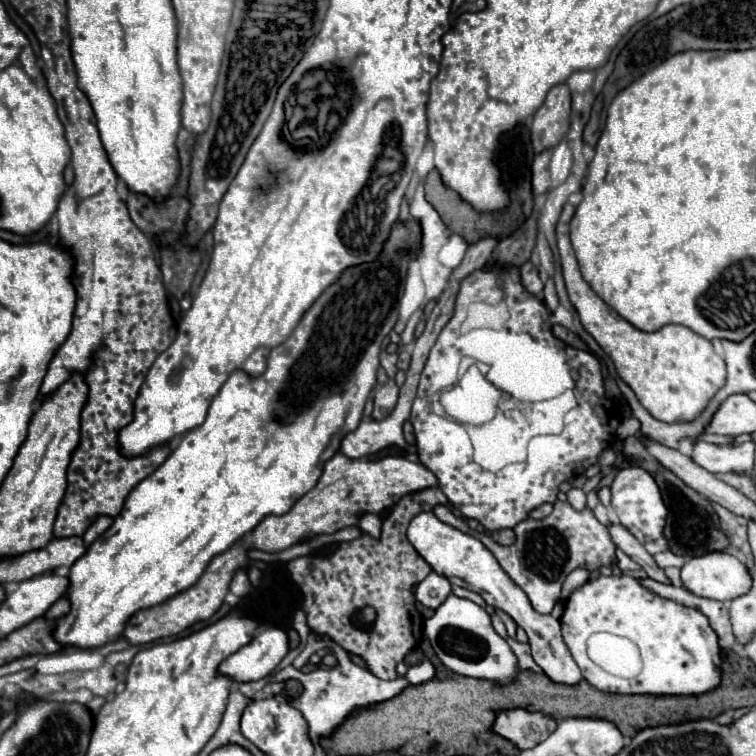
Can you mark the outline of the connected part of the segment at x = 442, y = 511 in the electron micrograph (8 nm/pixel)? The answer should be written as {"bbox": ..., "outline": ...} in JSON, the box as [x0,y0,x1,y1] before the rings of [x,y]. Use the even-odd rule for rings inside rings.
{"bbox":[434,506,472,534],"outline":[[[436,506],[436,508],[434,508],[434,514],[436,514],[442,522],[446,522],[446,524],[450,524],[450,526],[454,526],[454,528],[466,532],[466,534],[472,534],[472,530],[466,526],[466,522],[464,522],[462,518],[456,518],[448,506]]]}

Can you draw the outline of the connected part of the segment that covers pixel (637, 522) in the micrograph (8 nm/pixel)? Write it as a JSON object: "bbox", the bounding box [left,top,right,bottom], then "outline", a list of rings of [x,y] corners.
{"bbox":[610,466,668,544],"outline":[[[624,466],[618,470],[614,482],[610,484],[612,490],[612,508],[620,520],[620,524],[642,544],[658,540],[664,536],[664,524],[668,516],[668,508],[664,508],[664,500],[660,496],[658,484],[652,480],[648,472],[640,466]]]}

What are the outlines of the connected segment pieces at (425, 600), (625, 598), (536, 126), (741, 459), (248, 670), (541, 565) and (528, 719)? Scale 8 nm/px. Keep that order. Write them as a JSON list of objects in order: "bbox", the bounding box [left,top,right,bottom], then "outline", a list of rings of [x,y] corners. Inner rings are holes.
[{"bbox":[416,572,452,610],"outline":[[[436,572],[428,574],[418,586],[416,586],[416,600],[420,604],[424,604],[426,608],[432,608],[436,610],[444,600],[446,596],[452,592],[452,586],[446,578],[438,576]]]},{"bbox":[560,576,720,696],"outline":[[[600,576],[596,580],[588,580],[582,584],[576,592],[566,602],[564,614],[560,618],[562,624],[562,636],[566,646],[570,648],[576,664],[582,670],[582,676],[596,686],[602,692],[612,692],[612,694],[656,694],[656,696],[700,696],[704,692],[712,692],[712,688],[720,686],[720,644],[714,628],[708,624],[708,618],[696,610],[688,608],[682,604],[676,604],[674,600],[666,600],[660,596],[654,596],[650,590],[642,588],[640,582],[632,576]],[[596,632],[612,632],[616,636],[626,636],[632,640],[642,656],[642,672],[634,678],[620,678],[598,664],[594,664],[588,658],[588,638]]]},{"bbox":[530,84,570,152],"outline":[[[556,84],[550,88],[544,104],[532,116],[530,132],[534,152],[554,148],[562,138],[566,138],[570,128],[570,88],[566,84]]]},{"bbox":[692,442,754,476],"outline":[[[694,442],[692,460],[708,472],[736,472],[748,476],[754,464],[754,442],[740,446],[716,446],[708,442]]]},{"bbox":[220,624,288,682],"outline":[[[268,624],[254,636],[252,642],[228,656],[220,664],[220,670],[238,682],[260,680],[280,664],[288,650],[288,634],[282,628]]]},{"bbox":[474,502,616,614],"outline":[[[554,502],[554,512],[544,520],[524,520],[516,528],[516,542],[512,546],[496,544],[488,534],[474,534],[498,560],[502,570],[518,584],[532,608],[540,614],[550,614],[554,604],[560,600],[560,588],[566,576],[576,568],[598,570],[600,566],[616,564],[616,546],[612,544],[606,526],[602,526],[594,514],[584,510],[574,510],[568,502]]]},{"bbox":[492,708,556,750],"outline":[[[524,708],[500,712],[492,730],[510,742],[514,742],[520,750],[532,748],[538,742],[546,740],[548,734],[556,728],[556,720],[546,718],[538,712],[528,712]]]}]

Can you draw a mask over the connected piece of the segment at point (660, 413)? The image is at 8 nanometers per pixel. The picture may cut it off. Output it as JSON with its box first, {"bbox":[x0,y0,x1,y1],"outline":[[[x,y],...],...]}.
{"bbox":[556,202,726,422],"outline":[[[568,202],[558,220],[556,238],[562,262],[562,274],[568,298],[574,304],[582,326],[612,358],[618,376],[634,390],[640,404],[662,422],[688,422],[694,420],[708,404],[708,400],[726,382],[726,364],[714,352],[712,342],[698,336],[686,326],[662,326],[656,332],[642,332],[616,314],[582,278],[576,254],[570,244],[570,220],[574,206]]]}

